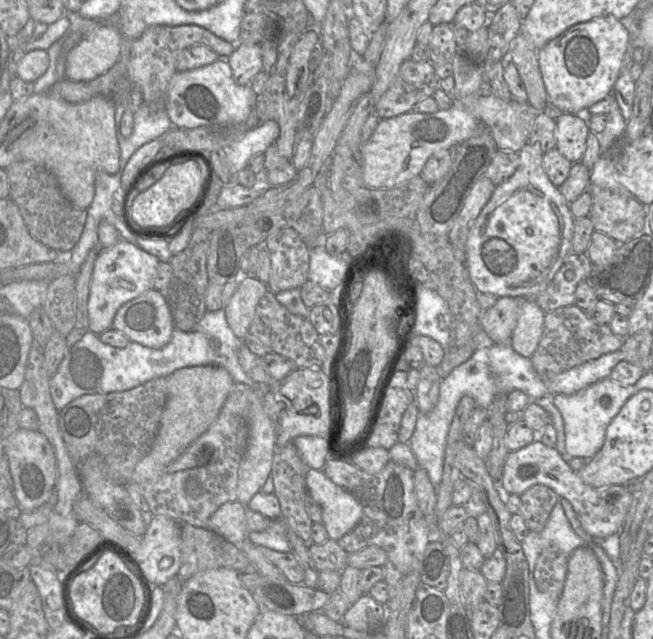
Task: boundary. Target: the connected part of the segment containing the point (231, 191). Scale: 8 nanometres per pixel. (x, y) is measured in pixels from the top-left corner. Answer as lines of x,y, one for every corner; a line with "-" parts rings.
234,177
230,183
224,184
215,207
210,209
210,212
247,206
271,187
273,186
268,182
256,182
253,187
247,188
239,184

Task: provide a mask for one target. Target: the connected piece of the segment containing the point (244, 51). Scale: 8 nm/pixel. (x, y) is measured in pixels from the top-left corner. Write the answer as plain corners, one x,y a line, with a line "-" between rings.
237,44
227,62
239,85
249,85
252,78
263,71
261,50
255,44

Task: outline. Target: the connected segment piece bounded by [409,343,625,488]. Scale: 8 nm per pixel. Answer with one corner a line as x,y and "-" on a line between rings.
493,343
489,347
477,349
467,361
454,368
448,376
442,379
439,400
432,411
428,413
419,412
409,446
418,465
427,471
432,484
436,488
443,475
444,456
450,425
457,405
463,396
471,396
477,406
488,410
496,395
508,394
513,390
521,390
531,399
558,393
574,394
604,378
610,377
612,369
622,360
625,360
625,355
618,350
575,366
550,380
543,380
534,370
530,358
518,354
510,343

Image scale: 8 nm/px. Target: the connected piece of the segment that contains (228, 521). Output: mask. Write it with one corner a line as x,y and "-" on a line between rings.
239,501
222,504
210,516
207,528
234,545
240,544
248,534
245,506

